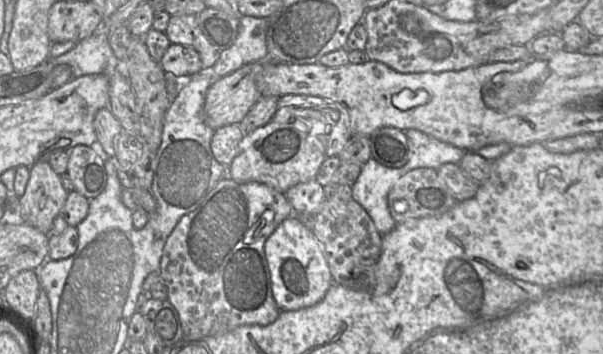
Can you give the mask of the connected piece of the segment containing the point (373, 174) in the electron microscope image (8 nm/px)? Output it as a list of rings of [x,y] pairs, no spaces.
[[[371,157],[362,166],[359,177],[351,186],[352,199],[364,208],[381,235],[388,234],[397,225],[389,212],[388,193],[407,172],[405,165],[388,168]]]

